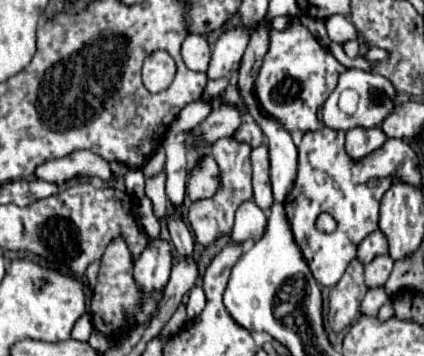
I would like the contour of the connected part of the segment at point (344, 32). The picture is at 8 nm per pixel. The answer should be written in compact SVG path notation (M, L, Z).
M333 16L333 18L327 18L325 20L325 26L327 26L327 34L333 42L337 44L345 44L349 40L357 40L359 38L359 32L357 28L347 20L347 18L341 18L341 16Z

